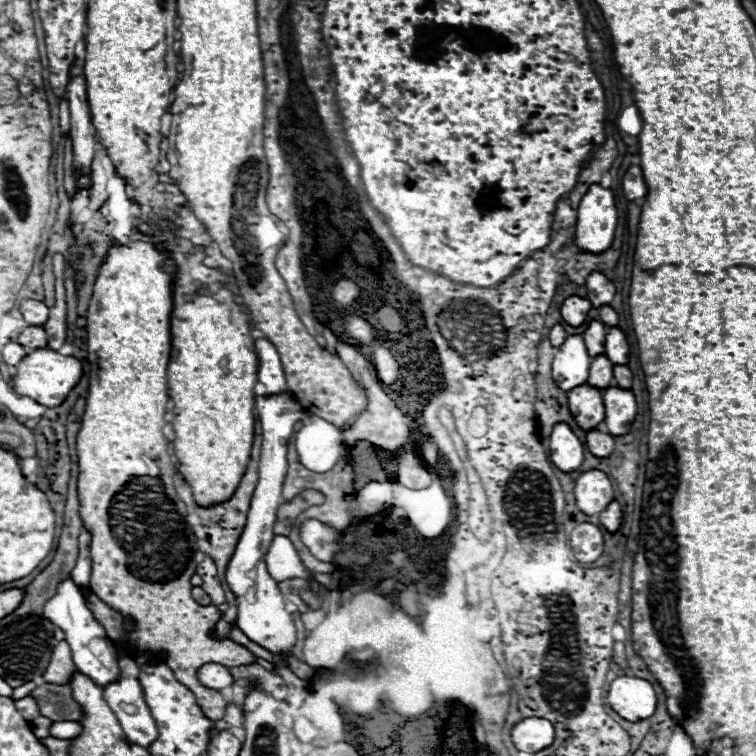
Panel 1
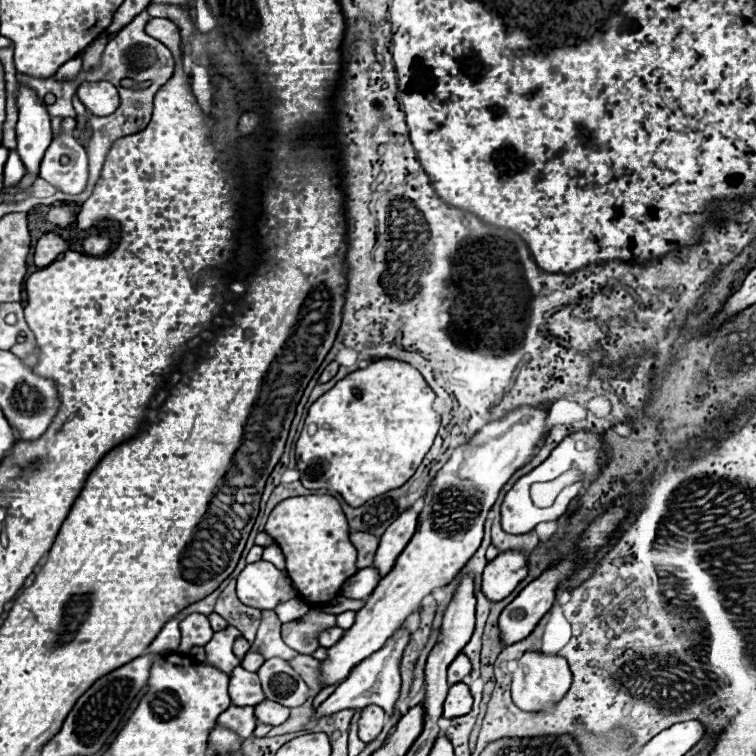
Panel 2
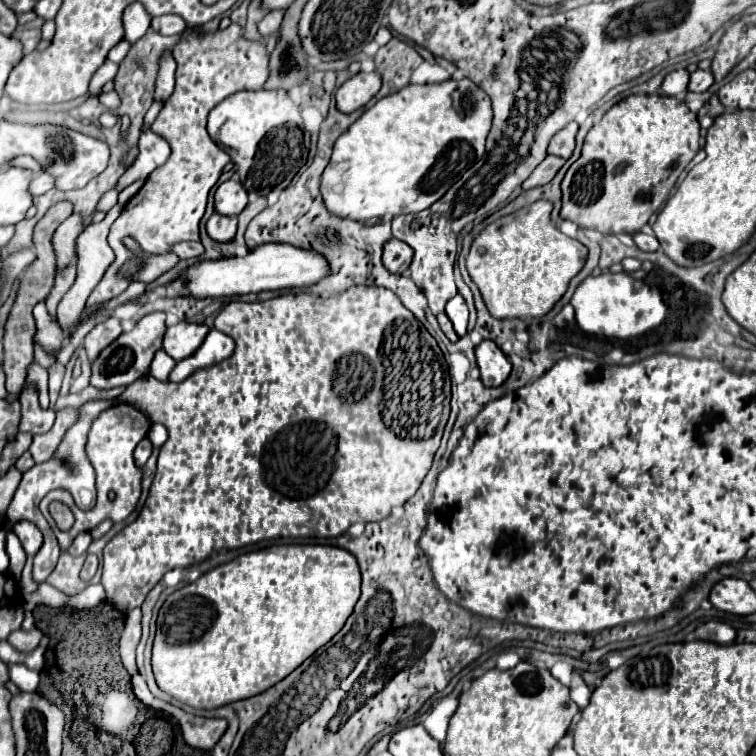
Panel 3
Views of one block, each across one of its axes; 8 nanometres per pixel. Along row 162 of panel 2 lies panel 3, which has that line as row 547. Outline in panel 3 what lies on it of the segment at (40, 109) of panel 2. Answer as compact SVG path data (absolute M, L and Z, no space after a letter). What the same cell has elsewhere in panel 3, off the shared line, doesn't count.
M28 520L16 522L12 526L12 530L20 538L26 554L34 556L40 550L40 546L42 546L42 534L40 534L40 530L38 530L38 526L34 522L28 522Z

